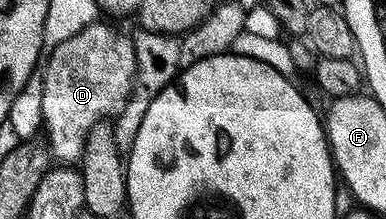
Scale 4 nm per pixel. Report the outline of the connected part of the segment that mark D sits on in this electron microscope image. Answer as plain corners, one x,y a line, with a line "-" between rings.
97,21
60,43
44,64
44,141
55,162
73,166
81,160
86,141
101,120
118,116
130,99
136,76
134,42
104,21

